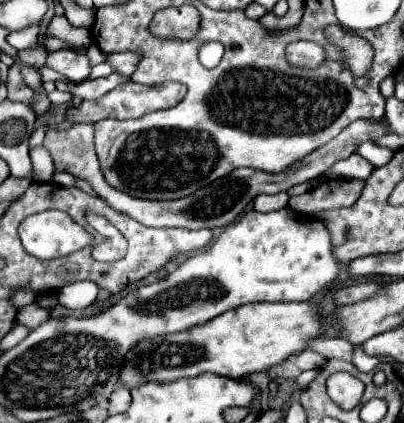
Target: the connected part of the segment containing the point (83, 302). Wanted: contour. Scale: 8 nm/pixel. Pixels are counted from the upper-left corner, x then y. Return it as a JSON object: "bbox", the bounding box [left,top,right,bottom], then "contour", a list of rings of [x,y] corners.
{"bbox":[57,281,97,309],"contour":[[[77,281],[57,293],[57,301],[65,309],[85,309],[97,299],[97,285],[93,281]]]}

